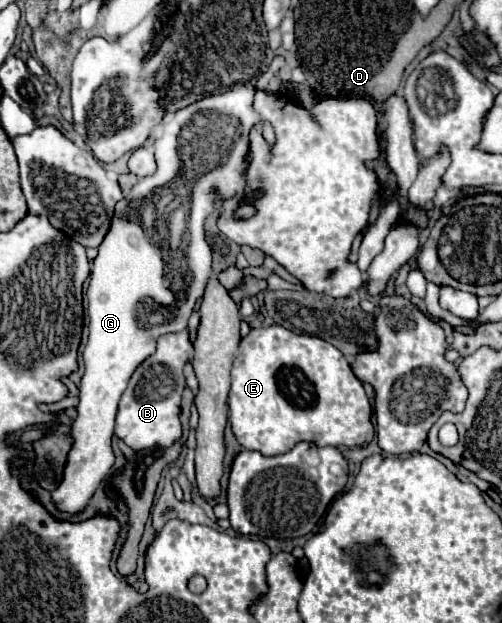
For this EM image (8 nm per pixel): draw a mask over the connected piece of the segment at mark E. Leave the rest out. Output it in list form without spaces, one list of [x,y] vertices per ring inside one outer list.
[[[283,326],[253,328],[241,340],[231,370],[229,424],[245,450],[255,450],[263,456],[285,454],[299,442],[311,442],[315,446],[363,446],[375,436],[371,402],[347,358],[333,344],[315,336],[295,334]]]

